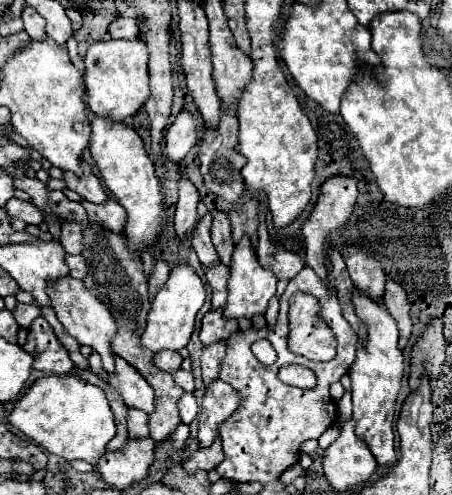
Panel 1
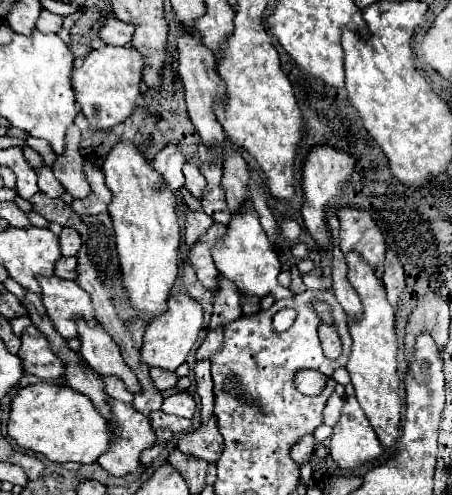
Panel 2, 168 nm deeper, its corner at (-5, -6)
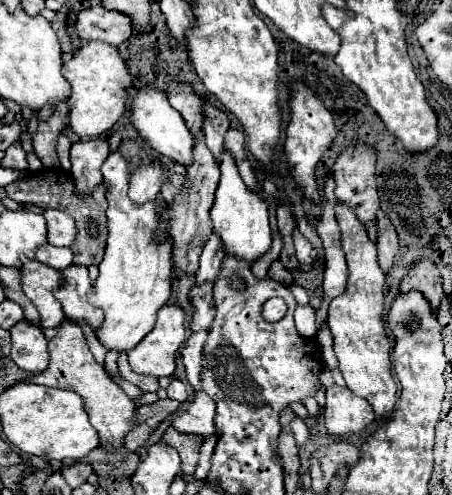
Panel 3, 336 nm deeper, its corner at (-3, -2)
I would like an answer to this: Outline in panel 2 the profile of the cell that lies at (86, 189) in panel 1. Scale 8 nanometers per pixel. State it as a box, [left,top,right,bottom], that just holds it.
[52,124,90,198]

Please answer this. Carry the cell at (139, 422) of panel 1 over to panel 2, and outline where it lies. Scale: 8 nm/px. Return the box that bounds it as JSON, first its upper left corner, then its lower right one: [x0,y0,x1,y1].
[102,376,132,404]

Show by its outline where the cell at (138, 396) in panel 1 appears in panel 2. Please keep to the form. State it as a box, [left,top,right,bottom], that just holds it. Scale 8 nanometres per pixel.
[74,318,140,392]

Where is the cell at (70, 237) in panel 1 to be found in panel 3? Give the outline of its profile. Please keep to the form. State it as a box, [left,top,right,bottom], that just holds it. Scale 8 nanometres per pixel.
[44,210,76,246]

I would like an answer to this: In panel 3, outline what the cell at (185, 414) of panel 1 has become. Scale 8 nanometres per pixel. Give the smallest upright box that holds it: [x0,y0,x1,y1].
[168,378,188,402]

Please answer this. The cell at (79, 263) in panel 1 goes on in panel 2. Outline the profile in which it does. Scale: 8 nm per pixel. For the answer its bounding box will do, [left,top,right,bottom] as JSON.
[54,258,76,280]

